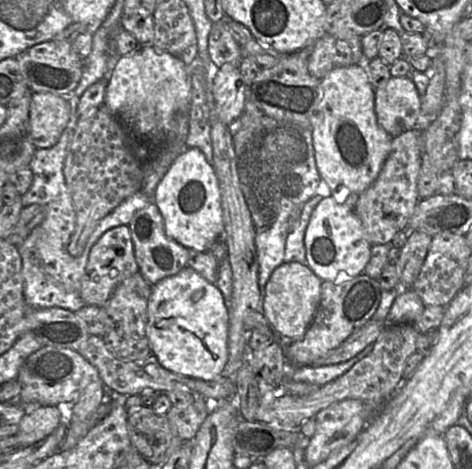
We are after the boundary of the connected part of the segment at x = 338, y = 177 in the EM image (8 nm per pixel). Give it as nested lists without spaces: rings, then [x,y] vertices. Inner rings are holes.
[[[360,65],[334,68],[320,80],[319,103],[311,115],[310,122],[316,167],[332,193],[338,188],[348,188],[360,195],[375,182],[391,151],[393,136],[379,125],[374,100],[375,90],[370,84],[366,70]]]

